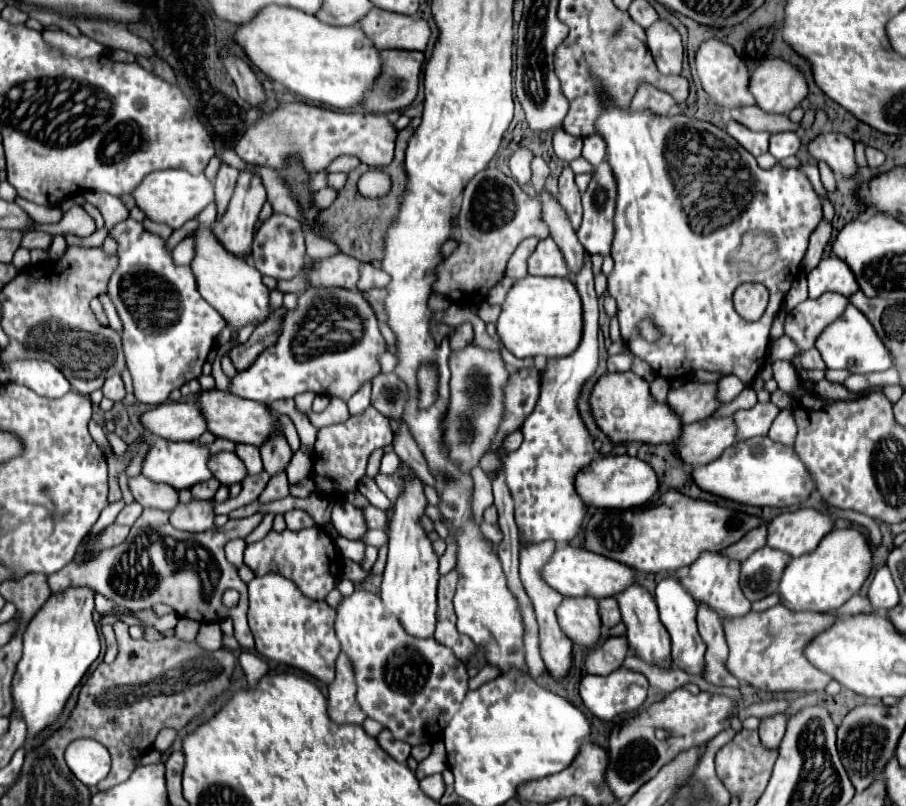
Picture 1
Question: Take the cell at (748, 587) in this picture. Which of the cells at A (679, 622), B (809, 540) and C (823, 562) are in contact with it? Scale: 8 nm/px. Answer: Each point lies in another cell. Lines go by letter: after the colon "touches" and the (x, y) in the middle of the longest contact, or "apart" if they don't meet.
A: apart
B: touches (779, 549)
C: touches (782, 574)

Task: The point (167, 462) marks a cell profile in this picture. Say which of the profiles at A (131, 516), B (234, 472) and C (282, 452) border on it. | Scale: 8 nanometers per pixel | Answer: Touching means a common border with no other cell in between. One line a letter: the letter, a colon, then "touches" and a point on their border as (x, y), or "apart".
A: apart
B: touches (208, 467)
C: apart

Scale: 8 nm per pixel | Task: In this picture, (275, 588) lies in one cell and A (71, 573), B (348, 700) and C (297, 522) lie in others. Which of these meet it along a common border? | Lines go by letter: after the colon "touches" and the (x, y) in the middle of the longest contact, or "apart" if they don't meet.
A: touches (247, 620)
B: touches (335, 671)
C: apart

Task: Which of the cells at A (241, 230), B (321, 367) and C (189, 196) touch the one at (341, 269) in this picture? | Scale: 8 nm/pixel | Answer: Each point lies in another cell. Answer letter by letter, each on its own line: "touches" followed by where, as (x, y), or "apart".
A: apart
B: touches (332, 285)
C: apart

